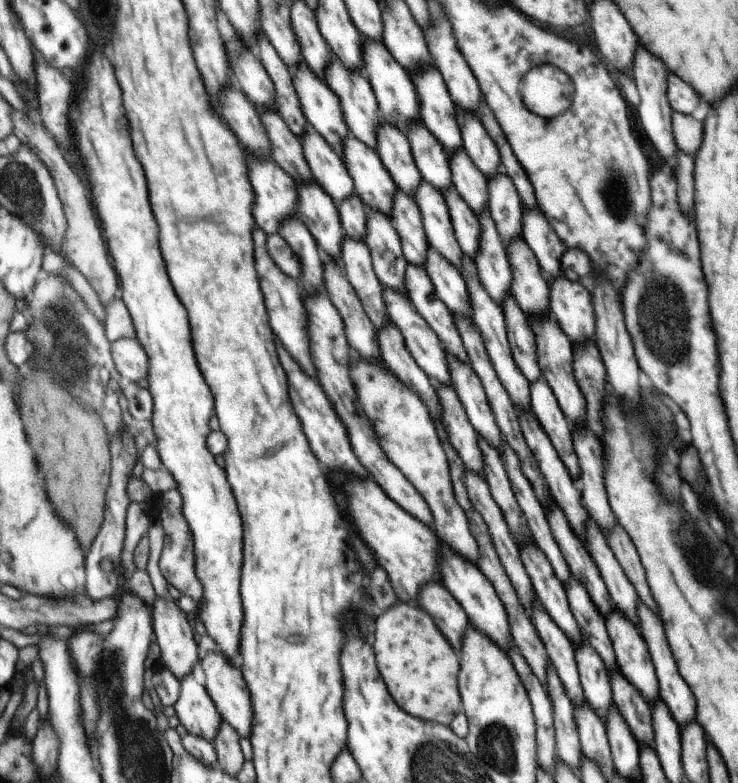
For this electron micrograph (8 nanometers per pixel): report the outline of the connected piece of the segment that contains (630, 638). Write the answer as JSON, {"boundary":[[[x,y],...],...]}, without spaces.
{"boundary":[[[611,609],[604,620],[607,634],[612,642],[614,659],[620,673],[641,693],[641,696],[648,702],[658,696],[658,684],[654,673],[654,666],[651,662],[645,641],[638,631],[637,624],[630,621],[619,609]]]}

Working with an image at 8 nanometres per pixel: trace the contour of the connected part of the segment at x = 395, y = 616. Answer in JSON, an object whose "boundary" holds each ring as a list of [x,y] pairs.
{"boundary":[[[398,600],[393,606],[376,614],[375,656],[379,656],[379,674],[387,686],[387,692],[396,705],[411,716],[442,725],[451,724],[461,712],[461,700],[457,690],[457,656],[449,648],[448,640],[441,636],[421,607]]]}

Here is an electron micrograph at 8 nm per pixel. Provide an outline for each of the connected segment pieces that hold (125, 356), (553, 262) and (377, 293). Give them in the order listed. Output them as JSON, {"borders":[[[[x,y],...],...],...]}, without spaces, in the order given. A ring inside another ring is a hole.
{"borders":[[[[127,337],[114,342],[112,353],[124,381],[139,382],[148,378],[148,354],[138,338]]],[[[522,204],[521,226],[520,236],[530,245],[530,249],[538,258],[539,266],[547,272],[548,279],[561,275],[559,259],[566,248],[555,236],[555,232],[551,232],[543,214]]],[[[349,235],[342,240],[342,256],[347,276],[356,288],[363,312],[375,330],[389,322],[382,299],[382,284],[374,273],[369,251],[363,241]]]]}

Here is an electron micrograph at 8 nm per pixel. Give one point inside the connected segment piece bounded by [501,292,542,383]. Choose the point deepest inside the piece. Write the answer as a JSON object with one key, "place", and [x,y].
{"place":[521,341]}

